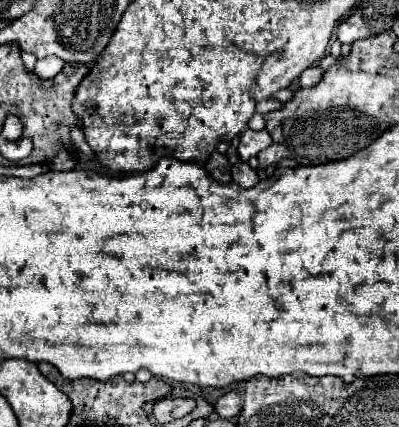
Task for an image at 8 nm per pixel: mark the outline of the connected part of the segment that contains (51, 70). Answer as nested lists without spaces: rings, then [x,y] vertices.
[[[42,58],[36,62],[34,74],[40,78],[54,78],[62,70],[64,62],[60,58]]]

